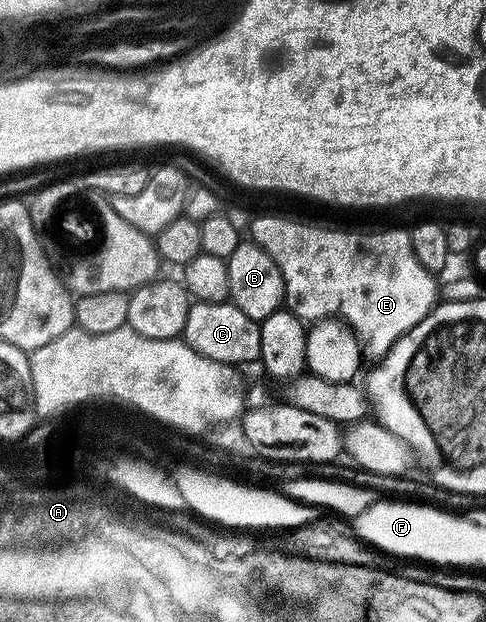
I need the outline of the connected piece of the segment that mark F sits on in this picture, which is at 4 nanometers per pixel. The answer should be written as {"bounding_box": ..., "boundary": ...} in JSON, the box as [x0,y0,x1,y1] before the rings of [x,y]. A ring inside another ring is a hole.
{"bounding_box":[353,501,468,561],"boundary":[[[392,501],[389,504],[373,504],[365,513],[354,516],[353,531],[356,536],[367,535],[375,543],[393,551],[409,555],[422,555],[430,560],[451,561],[453,555],[438,547],[438,543],[454,540],[457,535],[468,534],[468,523],[462,521],[462,514],[440,509],[435,505],[424,505],[419,501]]]}

